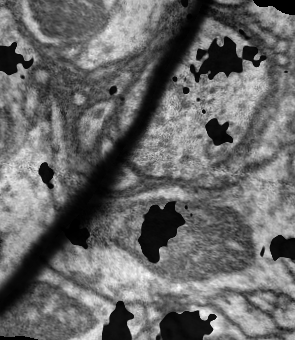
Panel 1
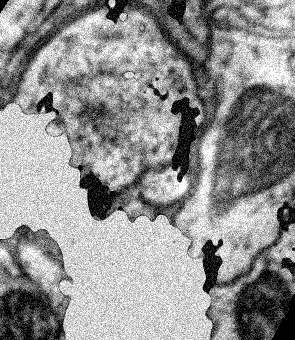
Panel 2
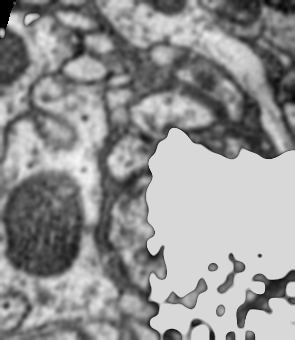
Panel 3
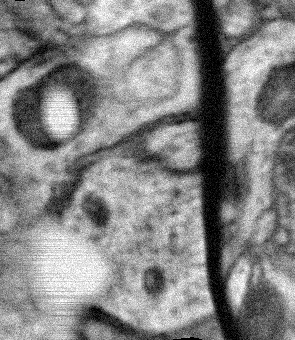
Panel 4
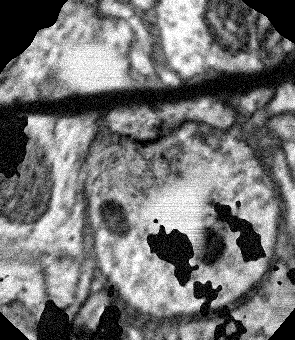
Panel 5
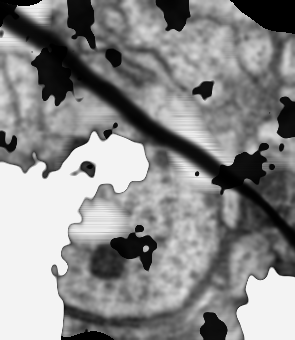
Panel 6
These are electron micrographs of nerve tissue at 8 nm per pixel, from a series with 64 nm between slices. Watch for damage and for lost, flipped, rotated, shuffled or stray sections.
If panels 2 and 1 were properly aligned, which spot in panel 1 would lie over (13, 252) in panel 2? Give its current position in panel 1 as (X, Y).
(40, 99)

